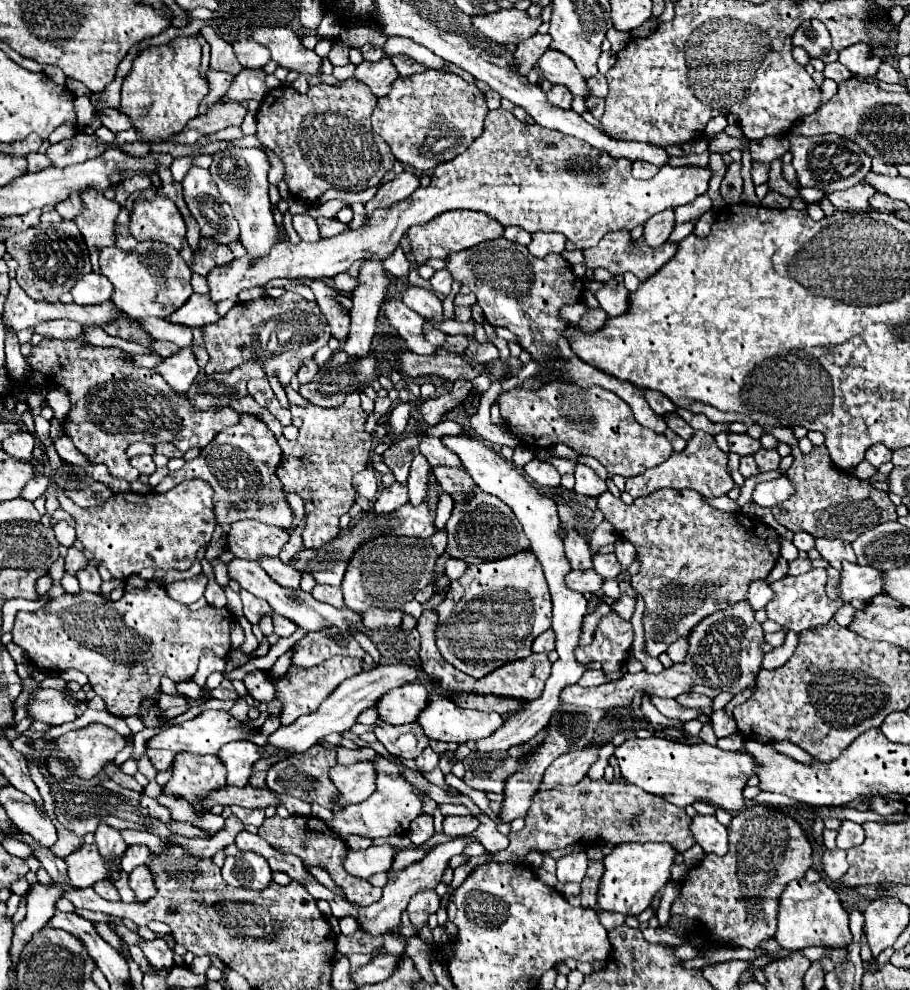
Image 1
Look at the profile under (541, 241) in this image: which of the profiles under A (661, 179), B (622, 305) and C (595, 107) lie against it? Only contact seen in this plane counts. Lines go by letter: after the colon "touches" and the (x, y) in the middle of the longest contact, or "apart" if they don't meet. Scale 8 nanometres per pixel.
A: touches (552, 231)
B: apart
C: apart

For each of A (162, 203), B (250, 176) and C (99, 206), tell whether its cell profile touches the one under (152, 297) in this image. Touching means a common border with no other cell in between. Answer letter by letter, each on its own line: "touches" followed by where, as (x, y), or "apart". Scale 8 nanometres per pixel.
A: touches (161, 243)
B: apart
C: touches (99, 256)

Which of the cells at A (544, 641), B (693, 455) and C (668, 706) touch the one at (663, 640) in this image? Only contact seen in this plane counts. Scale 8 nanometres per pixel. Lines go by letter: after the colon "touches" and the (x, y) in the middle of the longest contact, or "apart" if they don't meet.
A: apart
B: touches (673, 488)
C: apart

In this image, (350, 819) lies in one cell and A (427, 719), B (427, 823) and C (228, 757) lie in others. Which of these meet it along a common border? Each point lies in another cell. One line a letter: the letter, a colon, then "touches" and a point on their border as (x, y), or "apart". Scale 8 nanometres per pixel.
A: apart
B: touches (412, 820)
C: apart

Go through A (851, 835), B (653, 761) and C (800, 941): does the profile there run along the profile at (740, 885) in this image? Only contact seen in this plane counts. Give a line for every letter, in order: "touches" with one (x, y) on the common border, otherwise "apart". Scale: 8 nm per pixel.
A: apart
B: touches (742, 810)
C: touches (779, 902)

